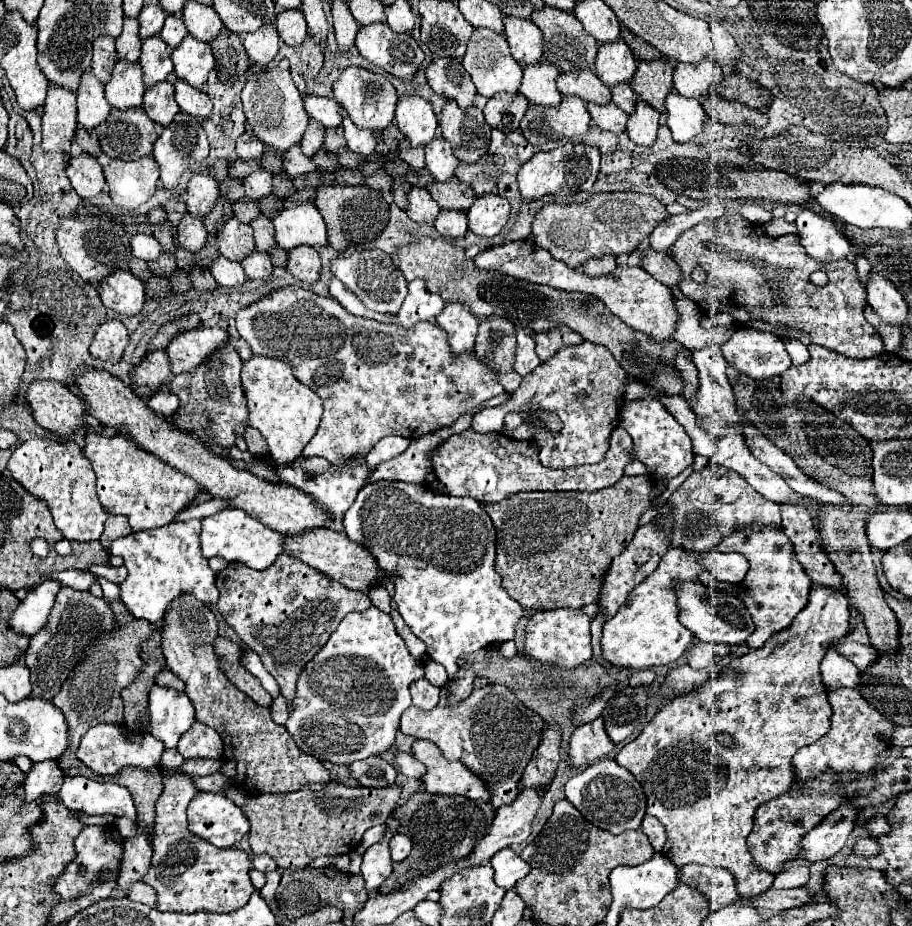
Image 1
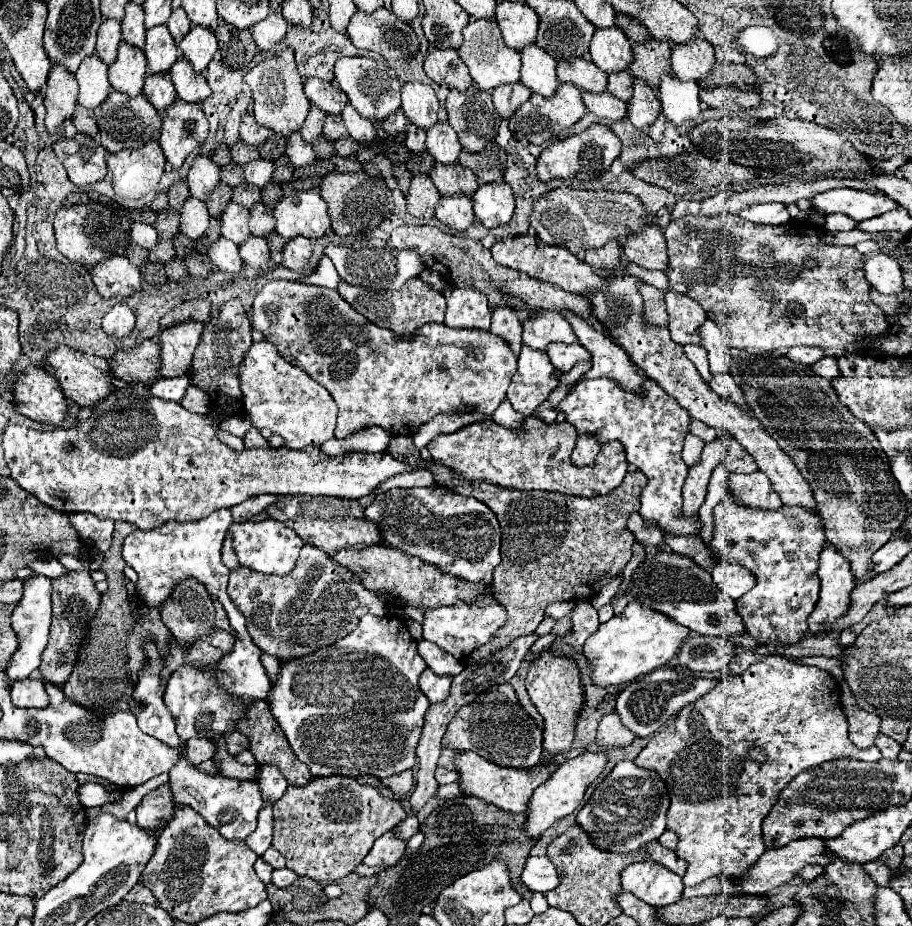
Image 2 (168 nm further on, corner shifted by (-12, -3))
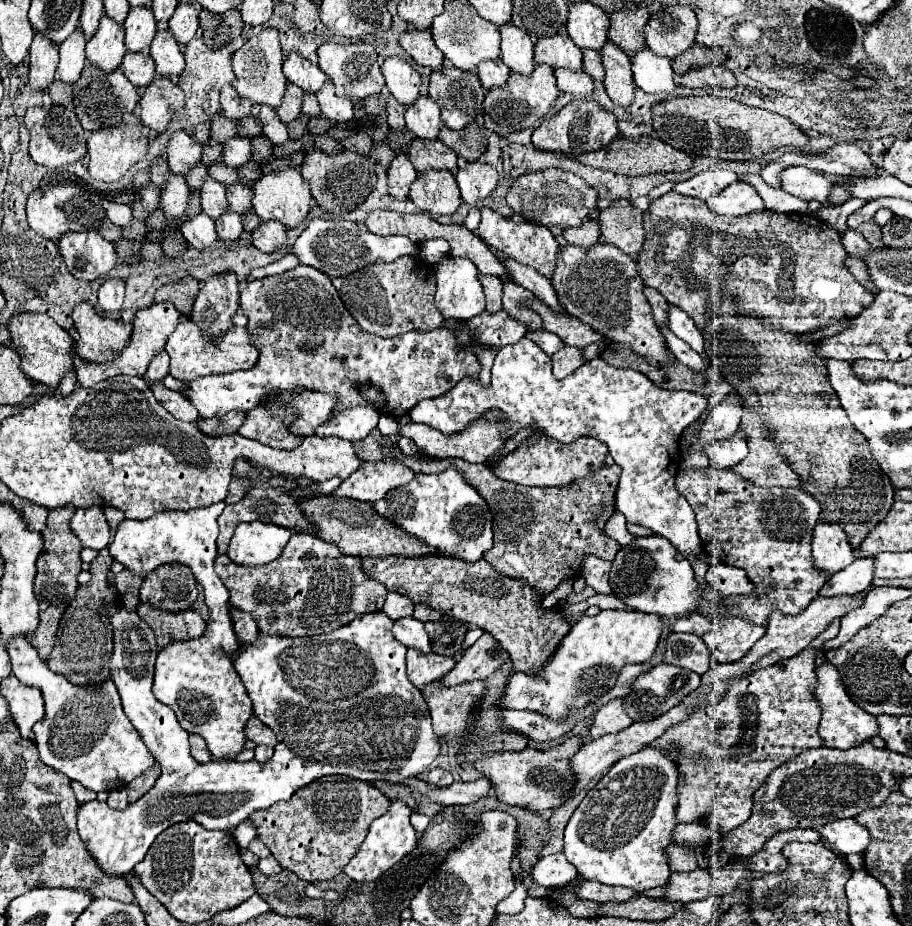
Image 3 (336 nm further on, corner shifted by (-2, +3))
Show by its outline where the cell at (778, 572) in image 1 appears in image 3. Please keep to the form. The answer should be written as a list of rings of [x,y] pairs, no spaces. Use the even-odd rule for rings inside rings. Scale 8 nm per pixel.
[[[711,466],[681,470],[675,486],[695,512],[699,538],[707,554],[719,562],[743,568],[755,584],[753,596],[731,596],[719,604],[719,612],[739,608],[753,624],[767,626],[771,610],[799,614],[809,606],[827,582],[827,576],[811,560],[811,538],[821,506],[809,492],[803,492],[803,488],[759,488],[733,470]]]

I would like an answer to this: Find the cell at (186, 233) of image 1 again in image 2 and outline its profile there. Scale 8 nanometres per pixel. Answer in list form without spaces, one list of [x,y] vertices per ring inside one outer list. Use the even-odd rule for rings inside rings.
[[[187,198],[181,210],[181,232],[191,240],[199,240],[205,236],[207,228],[209,228],[209,212],[205,202]]]

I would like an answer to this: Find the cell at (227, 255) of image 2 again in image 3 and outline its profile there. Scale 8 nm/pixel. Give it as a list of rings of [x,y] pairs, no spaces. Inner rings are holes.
[[[199,212],[195,218],[183,220],[179,224],[179,230],[185,236],[185,240],[197,250],[203,250],[203,248],[207,248],[209,244],[213,244],[217,240],[215,224],[205,212]]]

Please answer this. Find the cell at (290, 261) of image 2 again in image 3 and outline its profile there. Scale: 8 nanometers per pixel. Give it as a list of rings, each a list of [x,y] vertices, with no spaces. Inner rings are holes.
[[[267,220],[267,222],[259,222],[259,226],[253,230],[251,234],[251,244],[261,250],[261,252],[275,252],[279,250],[285,240],[287,240],[287,234],[285,234],[285,226],[279,224],[279,222],[273,222],[273,220]]]

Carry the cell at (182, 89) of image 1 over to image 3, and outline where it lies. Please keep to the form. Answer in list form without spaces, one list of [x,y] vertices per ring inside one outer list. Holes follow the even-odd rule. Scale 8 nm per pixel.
[[[157,30],[153,42],[151,42],[151,58],[155,60],[157,74],[177,80],[179,74],[185,68],[183,52],[177,44],[177,40],[167,30]]]

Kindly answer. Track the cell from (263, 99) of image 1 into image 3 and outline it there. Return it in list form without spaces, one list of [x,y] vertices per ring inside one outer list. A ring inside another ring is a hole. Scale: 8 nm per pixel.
[[[265,28],[257,36],[251,36],[235,54],[233,54],[233,72],[237,76],[237,92],[241,98],[249,98],[255,104],[267,104],[277,108],[281,104],[287,78],[281,72],[283,54],[279,46],[279,32],[275,28]]]

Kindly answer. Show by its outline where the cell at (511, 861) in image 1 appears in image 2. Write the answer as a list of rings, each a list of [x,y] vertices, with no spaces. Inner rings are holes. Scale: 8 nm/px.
[[[531,856],[525,862],[525,868],[521,872],[521,882],[529,888],[529,890],[537,890],[537,892],[549,892],[559,884],[559,876],[557,876],[557,868],[549,862],[549,858],[537,858]]]

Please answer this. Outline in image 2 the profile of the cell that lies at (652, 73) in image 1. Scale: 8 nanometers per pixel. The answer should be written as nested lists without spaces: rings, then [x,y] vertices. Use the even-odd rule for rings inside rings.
[[[649,40],[645,44],[633,44],[633,64],[631,64],[631,76],[643,78],[649,88],[657,92],[657,86],[661,86],[661,74],[669,68],[669,54],[671,46],[667,42]]]

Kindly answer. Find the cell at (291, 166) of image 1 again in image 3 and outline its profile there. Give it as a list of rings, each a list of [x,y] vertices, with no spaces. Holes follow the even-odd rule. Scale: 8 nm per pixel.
[[[261,106],[259,118],[261,118],[263,134],[265,134],[273,144],[285,144],[285,142],[289,140],[287,128],[285,128],[285,124],[277,118],[277,114],[275,114],[275,110],[273,110],[273,108]]]

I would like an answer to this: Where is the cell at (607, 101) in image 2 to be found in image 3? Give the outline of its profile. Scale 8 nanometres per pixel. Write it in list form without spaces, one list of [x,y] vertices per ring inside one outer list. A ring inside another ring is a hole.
[[[557,68],[555,78],[557,78],[557,88],[563,92],[571,92],[575,96],[589,96],[593,92],[593,80],[583,70],[575,72],[567,68]]]

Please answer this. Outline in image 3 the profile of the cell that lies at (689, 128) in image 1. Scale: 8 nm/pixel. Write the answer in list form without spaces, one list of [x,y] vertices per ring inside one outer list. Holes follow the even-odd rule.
[[[643,48],[635,56],[631,56],[631,72],[635,84],[645,92],[665,92],[669,96],[675,94],[675,80],[671,60],[663,56],[655,56],[649,48]]]

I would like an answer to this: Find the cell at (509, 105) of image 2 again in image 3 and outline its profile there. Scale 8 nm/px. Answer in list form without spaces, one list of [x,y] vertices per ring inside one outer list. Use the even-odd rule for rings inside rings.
[[[483,60],[483,64],[479,64],[477,68],[477,76],[483,88],[489,90],[495,86],[503,86],[507,82],[509,68],[503,64],[503,60]]]

